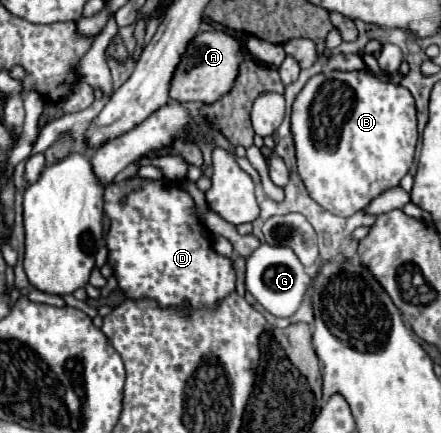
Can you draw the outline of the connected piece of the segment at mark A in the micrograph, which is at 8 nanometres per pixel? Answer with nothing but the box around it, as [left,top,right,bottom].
[169,32,243,104]

